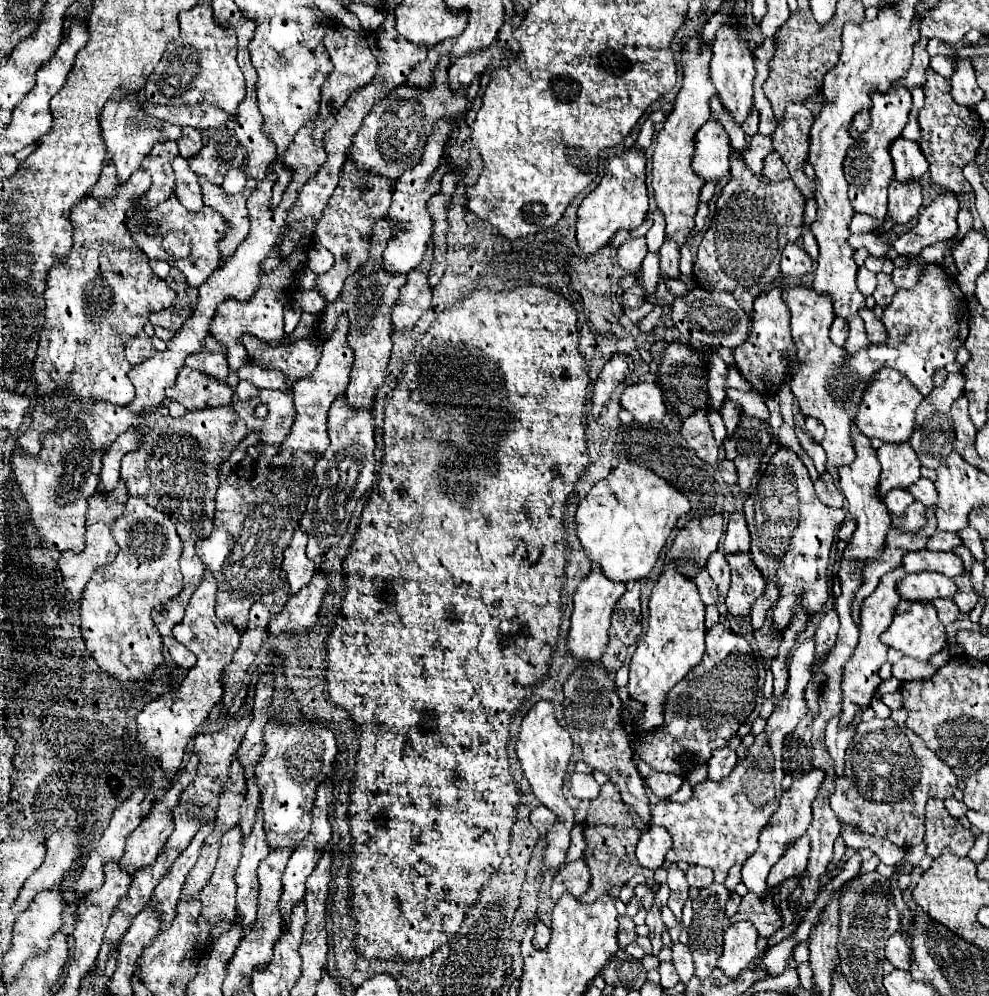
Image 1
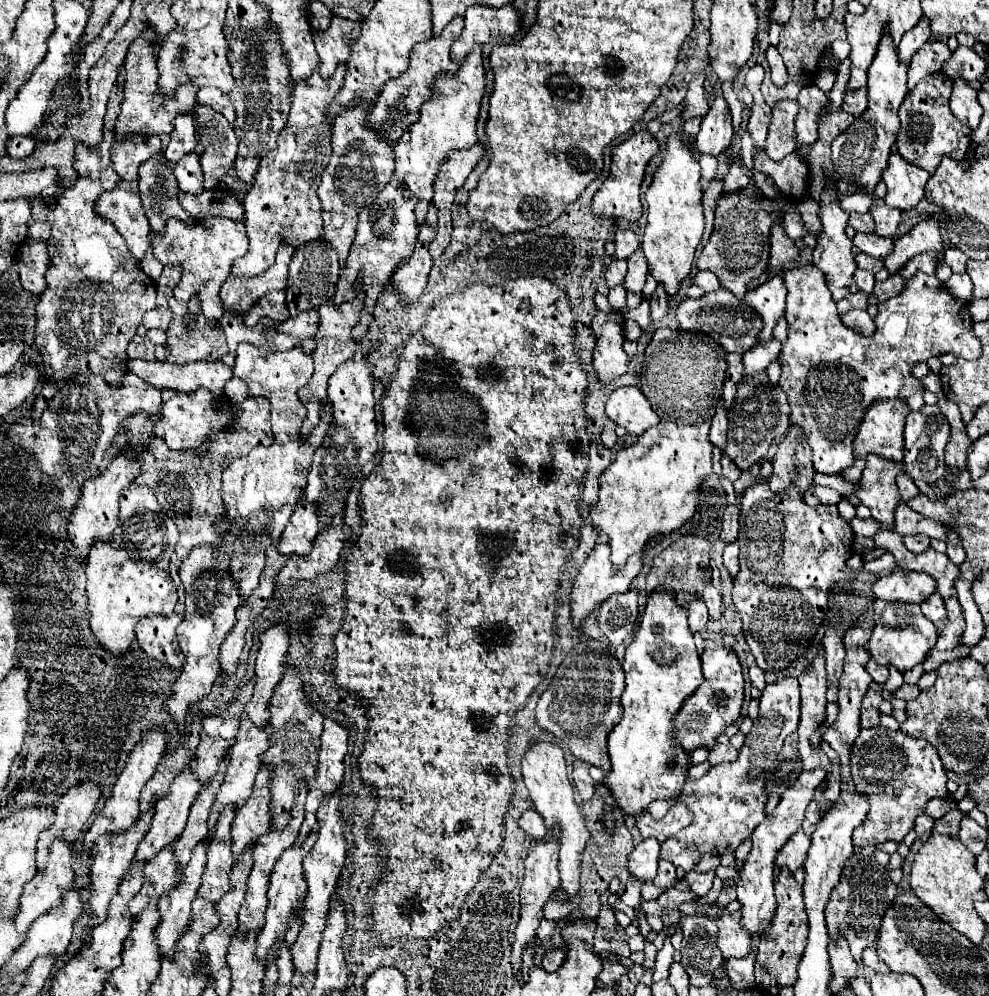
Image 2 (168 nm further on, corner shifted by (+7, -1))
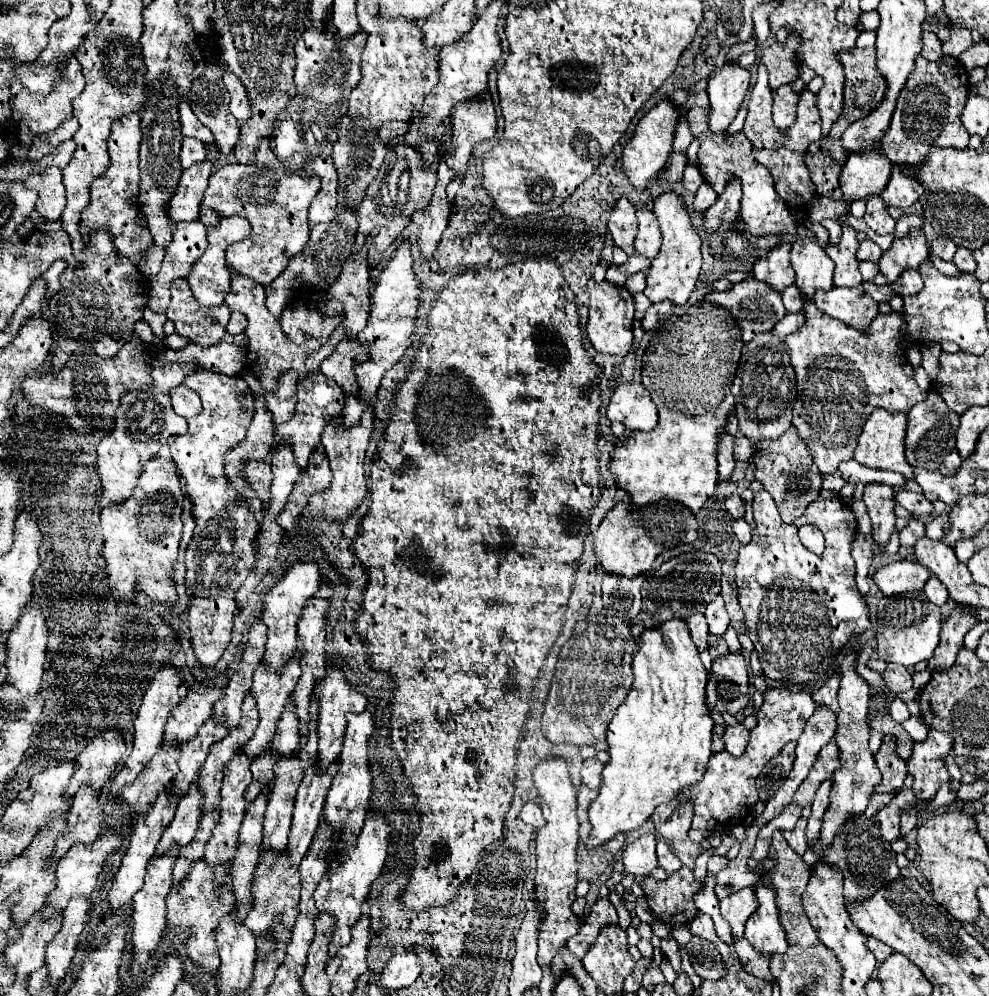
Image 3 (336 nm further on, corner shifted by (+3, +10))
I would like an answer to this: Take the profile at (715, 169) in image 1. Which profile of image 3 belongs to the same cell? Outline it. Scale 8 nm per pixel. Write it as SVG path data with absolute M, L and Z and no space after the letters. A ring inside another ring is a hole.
M725 62L715 68L713 76L707 82L707 92L711 100L709 130L727 130L747 94L749 78L749 70L739 66L739 62Z

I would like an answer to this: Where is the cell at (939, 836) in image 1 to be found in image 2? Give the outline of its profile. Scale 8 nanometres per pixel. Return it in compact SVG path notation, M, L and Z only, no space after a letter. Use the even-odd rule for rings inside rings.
M935 797L935 799L929 799L929 801L927 801L925 815L927 815L927 817L931 817L931 819L935 819L935 821L939 821L939 819L943 819L943 817L945 817L945 813L947 813L949 809L951 809L951 807L949 807L949 803L947 803L945 799Z

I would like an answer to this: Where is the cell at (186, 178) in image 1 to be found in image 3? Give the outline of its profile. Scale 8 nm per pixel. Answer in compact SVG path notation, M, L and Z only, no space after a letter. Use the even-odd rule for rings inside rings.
M269 138L259 142L257 158L253 164L225 164L217 168L203 196L203 204L217 210L221 216L239 214L249 220L251 234L227 248L227 266L233 274L253 278L267 286L289 264L289 260L303 250L309 240L309 204L319 192L317 176L303 176L299 172L285 172L283 164L275 158Z

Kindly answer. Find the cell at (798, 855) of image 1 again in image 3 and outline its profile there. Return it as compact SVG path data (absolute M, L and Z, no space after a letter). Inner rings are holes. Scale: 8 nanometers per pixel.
M801 818L795 826L795 830L789 830L789 832L783 832L787 844L799 854L803 856L805 850L807 850L807 838L805 838L805 826L807 826L807 818Z

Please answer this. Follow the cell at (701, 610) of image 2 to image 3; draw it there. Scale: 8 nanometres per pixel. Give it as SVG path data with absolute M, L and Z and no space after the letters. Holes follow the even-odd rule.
M693 614L687 618L687 626L689 626L689 634L697 646L699 652L707 650L709 648L709 640L707 640L707 622L705 622L705 616L703 614Z

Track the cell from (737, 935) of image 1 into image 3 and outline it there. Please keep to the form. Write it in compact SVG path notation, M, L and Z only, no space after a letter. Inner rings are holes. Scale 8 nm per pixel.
M747 886L741 888L739 892L727 896L721 900L721 914L723 918L729 922L733 936L735 938L743 938L743 930L745 930L745 922L747 918L757 910L759 902L755 896L755 886Z

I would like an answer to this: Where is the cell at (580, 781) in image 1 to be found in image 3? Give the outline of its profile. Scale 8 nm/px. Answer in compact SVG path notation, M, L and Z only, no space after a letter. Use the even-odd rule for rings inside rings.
M591 758L591 760L583 762L583 766L581 766L581 780L591 790L599 790L601 788L601 762L597 758ZM597 764L599 764L599 768L597 768Z

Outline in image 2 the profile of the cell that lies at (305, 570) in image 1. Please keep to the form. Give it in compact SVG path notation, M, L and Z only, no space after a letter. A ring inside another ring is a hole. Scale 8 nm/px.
M299 501L281 535L279 553L285 553L287 557L293 559L301 559L303 555L307 555L307 551L311 551L311 543L315 541L317 533L319 533L319 519L315 515L315 505Z

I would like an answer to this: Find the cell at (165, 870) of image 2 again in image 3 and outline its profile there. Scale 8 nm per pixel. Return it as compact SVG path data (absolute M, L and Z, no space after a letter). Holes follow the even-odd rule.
M191 782L187 796L183 796L183 800L179 800L173 822L163 832L163 838L157 844L157 852L155 852L157 856L167 852L173 844L181 848L181 846L187 846L193 840L197 824L199 824L199 800L203 800L199 796L199 786L195 782Z

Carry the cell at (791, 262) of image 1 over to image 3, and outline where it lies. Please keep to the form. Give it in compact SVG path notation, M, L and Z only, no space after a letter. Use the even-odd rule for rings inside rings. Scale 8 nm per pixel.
M699 92L695 96L695 102L691 106L691 112L687 112L687 120L691 124L693 136L701 142L699 148L699 172L703 174L705 182L717 192L717 196L723 192L731 176L737 176L743 186L743 198L741 198L741 222L743 222L743 232L753 234L753 236L763 236L763 234L795 234L797 224L791 218L791 212L787 204L779 198L773 186L773 178L765 166L761 166L755 156L753 156L753 144L743 132L737 134L715 134L707 128L707 116L711 114L711 106L707 100L705 92Z

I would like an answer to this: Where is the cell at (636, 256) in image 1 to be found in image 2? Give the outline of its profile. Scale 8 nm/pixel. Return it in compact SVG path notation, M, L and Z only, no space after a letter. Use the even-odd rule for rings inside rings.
M619 229L615 233L615 257L617 259L629 259L629 255L633 255L639 249L639 239L631 229Z

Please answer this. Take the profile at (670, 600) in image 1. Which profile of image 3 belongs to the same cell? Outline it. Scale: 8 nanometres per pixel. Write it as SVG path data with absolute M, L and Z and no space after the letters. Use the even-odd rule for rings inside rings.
M667 620L661 628L643 632L637 644L639 650L633 658L635 680L631 692L617 708L617 714L613 716L607 730L611 758L603 770L603 788L599 790L599 796L589 804L591 832L585 848L597 848L619 832L637 830L659 804L677 798L685 788L699 782L711 758L713 718L705 702L707 670L699 660L699 652L687 632L687 624L683 620Z

